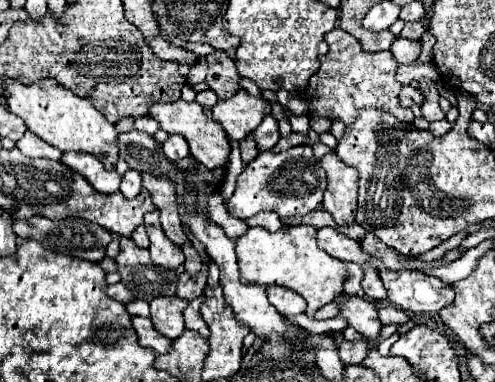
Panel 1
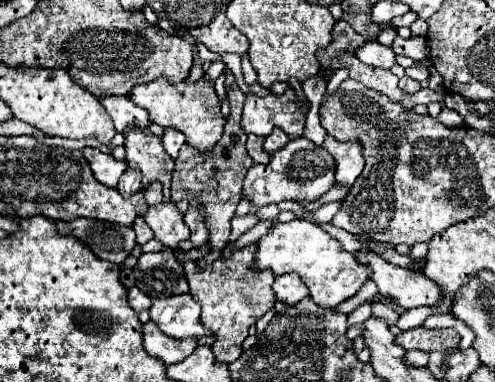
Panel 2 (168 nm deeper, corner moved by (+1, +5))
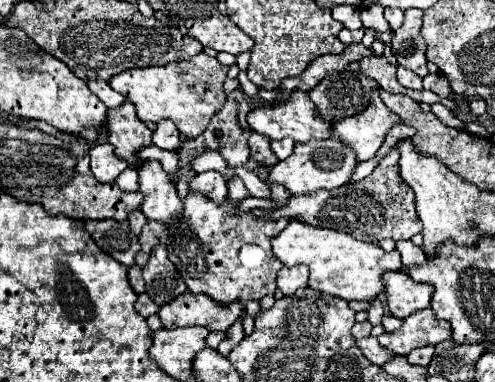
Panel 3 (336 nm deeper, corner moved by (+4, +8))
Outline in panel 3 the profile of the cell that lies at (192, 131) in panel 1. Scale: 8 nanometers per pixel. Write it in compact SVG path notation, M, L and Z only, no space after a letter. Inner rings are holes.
M197 54L191 60L169 62L167 66L151 66L151 68L133 68L121 74L115 74L109 80L109 86L121 92L135 104L137 118L141 122L159 122L169 118L175 122L179 132L185 138L197 138L207 128L209 120L223 108L225 92L223 82L227 78L227 66L219 64L217 58L209 58L207 54Z

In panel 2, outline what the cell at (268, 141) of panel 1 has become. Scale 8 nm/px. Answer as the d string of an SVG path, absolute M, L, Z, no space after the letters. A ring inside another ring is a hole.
M274 127L274 131L268 137L264 137L264 151L274 153L278 147L284 147L288 143L288 139L290 137L280 127Z

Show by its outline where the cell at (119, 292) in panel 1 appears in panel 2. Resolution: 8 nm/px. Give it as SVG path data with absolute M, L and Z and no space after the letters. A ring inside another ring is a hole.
M130 287L128 289L128 303L136 309L136 311L142 311L142 309L148 309L152 299L148 295L144 295L138 287Z

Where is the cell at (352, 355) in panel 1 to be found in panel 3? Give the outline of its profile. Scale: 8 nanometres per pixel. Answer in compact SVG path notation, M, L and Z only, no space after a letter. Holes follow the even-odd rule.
M375 336L361 338L361 340L357 340L357 344L359 344L359 348L363 350L365 358L367 358L369 362L377 364L377 366L383 366L383 364L387 364L391 358L395 358L395 356L397 356L395 352L389 352L387 348L381 348Z

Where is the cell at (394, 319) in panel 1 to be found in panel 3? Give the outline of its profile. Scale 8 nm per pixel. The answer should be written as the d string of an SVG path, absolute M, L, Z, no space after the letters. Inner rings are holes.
M373 300L373 302L371 302L371 308L369 308L367 312L369 312L369 322L371 322L373 326L381 324L381 318L383 318L383 314L385 314L385 308L383 308L383 304L381 304L379 300Z

